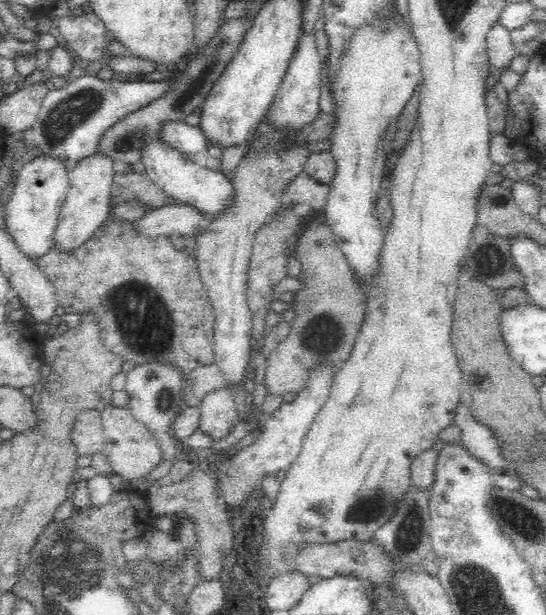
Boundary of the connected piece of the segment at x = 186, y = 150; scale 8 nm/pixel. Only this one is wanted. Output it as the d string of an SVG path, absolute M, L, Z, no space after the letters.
M184 121L166 123L162 141L185 157L207 151L210 143L210 139L200 127L191 126Z

